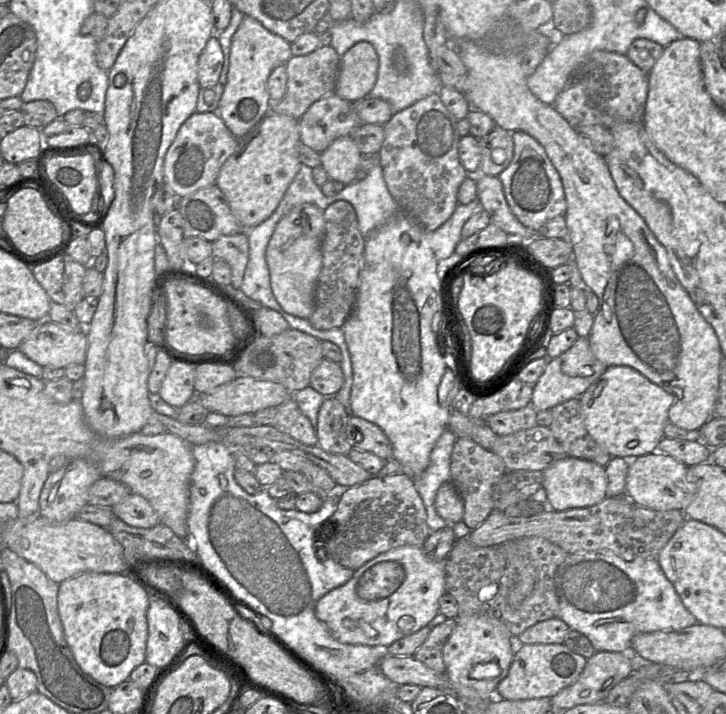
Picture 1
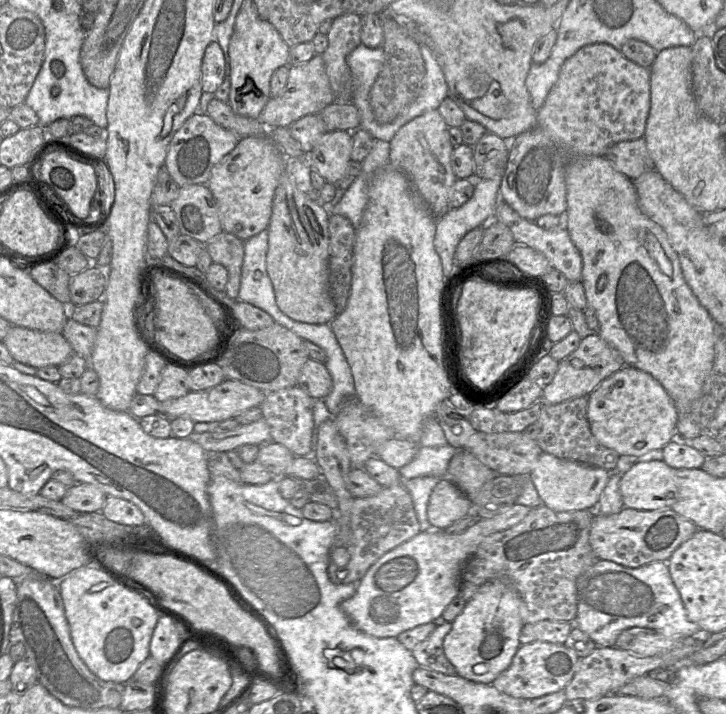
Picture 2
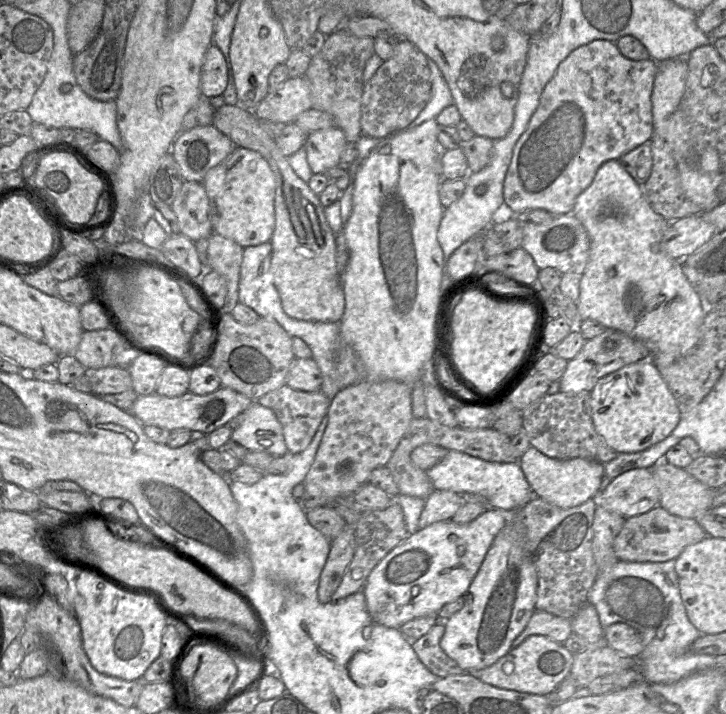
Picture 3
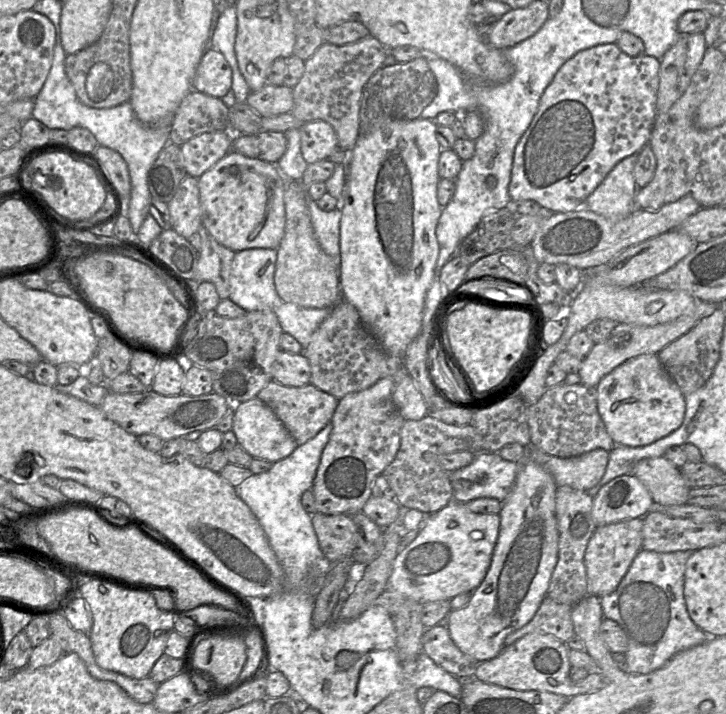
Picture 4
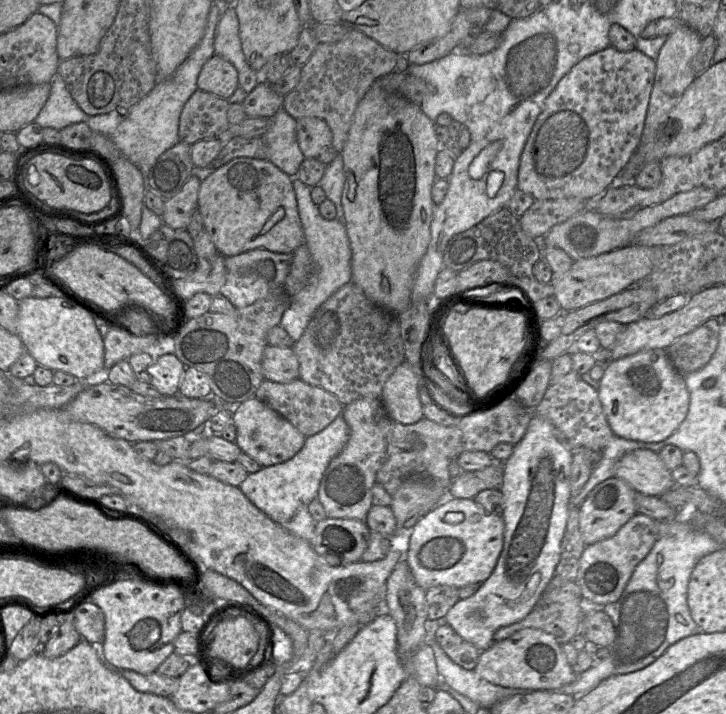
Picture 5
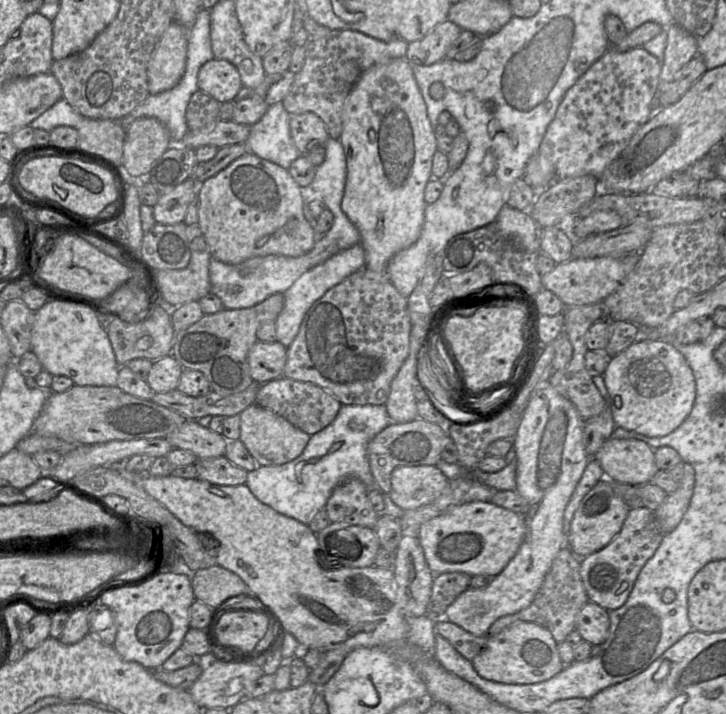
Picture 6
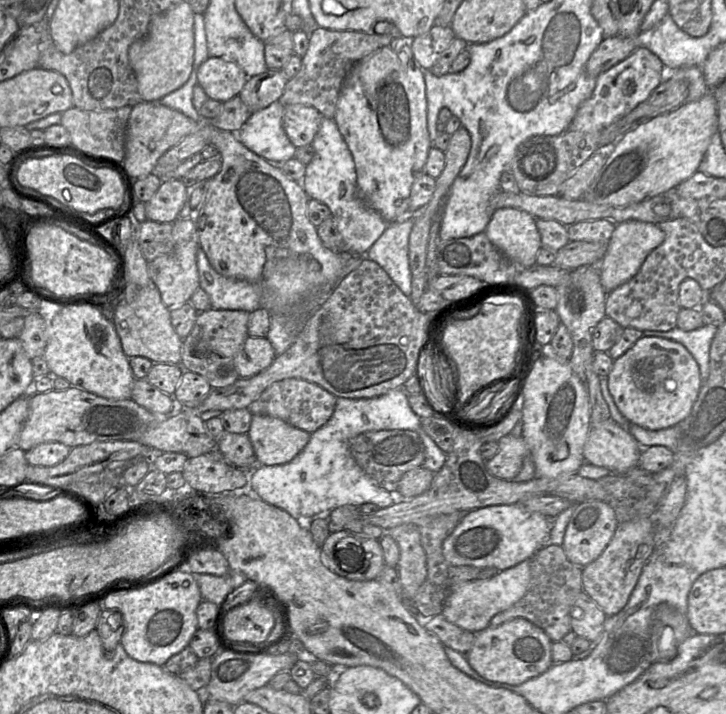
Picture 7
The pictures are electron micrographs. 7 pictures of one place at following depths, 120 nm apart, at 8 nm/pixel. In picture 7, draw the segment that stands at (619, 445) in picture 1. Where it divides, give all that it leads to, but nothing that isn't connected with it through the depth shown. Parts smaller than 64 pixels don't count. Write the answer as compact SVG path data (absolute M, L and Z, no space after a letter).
M642 336L614 360L608 378L609 391L621 414L648 430L673 427L691 412L703 384L699 365L680 343L662 337Z

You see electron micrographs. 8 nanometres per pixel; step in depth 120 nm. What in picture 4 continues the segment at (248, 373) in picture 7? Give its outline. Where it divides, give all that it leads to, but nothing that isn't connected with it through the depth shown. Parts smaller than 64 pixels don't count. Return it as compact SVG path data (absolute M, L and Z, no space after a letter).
M280 350L272 366L272 379L284 386L302 387L310 383L311 367L301 354Z

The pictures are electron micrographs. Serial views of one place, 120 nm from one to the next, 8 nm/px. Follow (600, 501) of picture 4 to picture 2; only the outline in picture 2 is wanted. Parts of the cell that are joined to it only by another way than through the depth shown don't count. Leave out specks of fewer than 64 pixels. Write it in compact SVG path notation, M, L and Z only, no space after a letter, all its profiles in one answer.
M663 460L637 462L622 474L619 490L625 508L671 508L678 494L675 469Z

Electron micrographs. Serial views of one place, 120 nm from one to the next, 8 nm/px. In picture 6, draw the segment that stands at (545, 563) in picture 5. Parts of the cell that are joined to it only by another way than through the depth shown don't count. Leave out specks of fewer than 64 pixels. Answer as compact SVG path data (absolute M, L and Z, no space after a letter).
M549 382L537 386L521 416L517 433L512 438L512 446L516 453L515 491L528 503L528 511L524 515L527 528L525 539L516 555L505 569L494 577L489 586L482 589L467 588L446 609L444 619L475 636L486 637L488 630L496 620L515 614L531 605L554 559L565 546L564 512L591 459L584 449L583 430L584 421L568 399L560 395Z

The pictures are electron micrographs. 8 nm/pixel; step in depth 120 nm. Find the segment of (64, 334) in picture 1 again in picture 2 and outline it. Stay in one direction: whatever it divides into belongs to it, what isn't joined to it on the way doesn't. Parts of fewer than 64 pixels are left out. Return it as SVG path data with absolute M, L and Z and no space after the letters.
M12 325L2 342L14 361L35 369L58 367L74 354L60 332L43 332Z

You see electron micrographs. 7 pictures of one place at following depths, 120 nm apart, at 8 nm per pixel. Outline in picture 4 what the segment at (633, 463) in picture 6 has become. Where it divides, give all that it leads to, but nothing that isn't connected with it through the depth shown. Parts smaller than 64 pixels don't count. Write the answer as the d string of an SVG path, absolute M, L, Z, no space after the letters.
M664 456L640 460L632 474L647 488L654 505L667 507L687 504L691 488L680 468Z

